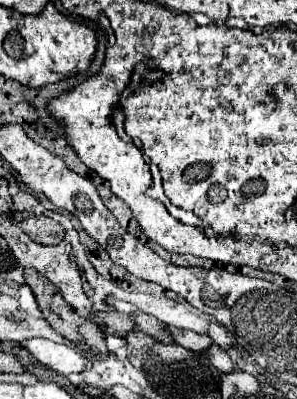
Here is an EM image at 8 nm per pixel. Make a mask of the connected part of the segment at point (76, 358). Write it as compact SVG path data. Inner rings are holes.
M28 339L26 349L38 359L38 363L60 375L82 373L88 367L88 359L80 351L48 339Z

